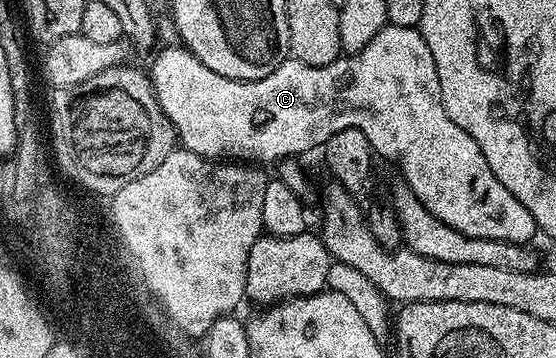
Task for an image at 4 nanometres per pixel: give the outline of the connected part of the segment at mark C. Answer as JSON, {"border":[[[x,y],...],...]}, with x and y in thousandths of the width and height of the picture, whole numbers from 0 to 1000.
{"border":[[[696,64],[694,75],[683,84],[683,95],[676,95],[676,106],[669,106],[669,117],[662,117],[662,128],[655,128],[655,140],[647,140],[642,151],[617,154],[603,179],[554,184],[538,168],[516,162],[509,179],[496,184],[496,196],[489,196],[489,207],[482,207],[466,223],[412,223],[403,218],[396,207],[388,207],[388,196],[374,196],[374,184],[367,184],[327,128],[293,131],[290,142],[291,148],[279,162],[277,182],[266,190],[270,237],[277,243],[277,271],[295,307],[302,341],[309,341],[318,399],[326,411],[336,413],[345,430],[360,430],[387,453],[399,453],[412,441],[421,453],[469,453],[473,461],[486,455],[491,461],[495,453],[505,453],[522,439],[541,439],[541,425],[558,425],[563,413],[577,416],[590,397],[590,385],[597,385],[597,374],[604,374],[612,363],[646,358],[655,374],[655,385],[662,385],[662,397],[674,427],[685,444],[689,436],[698,455],[710,458],[723,478],[721,500],[741,531],[741,542],[748,542],[748,553],[777,601],[791,609],[791,620],[813,631],[813,642],[849,665],[885,665],[887,670],[905,670],[941,687],[951,684],[953,668],[969,656],[957,598],[950,598],[950,587],[942,587],[941,570],[928,564],[928,553],[921,553],[921,542],[914,542],[914,531],[899,511],[899,497],[892,497],[892,486],[885,486],[871,430],[863,430],[863,408],[856,408],[856,385],[849,385],[849,374],[835,374],[835,363],[827,363],[827,352],[820,352],[820,341],[813,341],[813,330],[806,330],[806,307],[799,307],[799,285],[791,274],[791,218],[784,207],[784,173],[777,173],[777,140],[770,140],[770,117],[763,117],[759,92],[752,78]]]}

